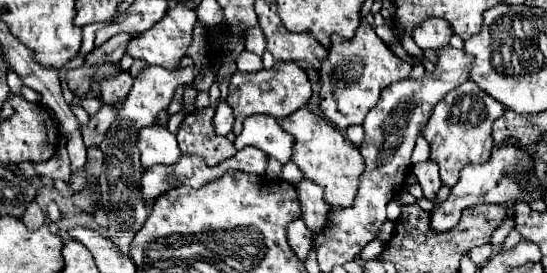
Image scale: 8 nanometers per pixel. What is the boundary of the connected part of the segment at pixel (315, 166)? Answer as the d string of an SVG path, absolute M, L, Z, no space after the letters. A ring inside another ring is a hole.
M307 106L283 118L279 124L285 132L289 132L295 138L291 160L297 164L303 176L307 176L325 190L325 202L331 206L351 206L359 186L359 176L363 174L363 156L357 150L357 146L347 142L333 124L329 124L323 116L317 116Z

